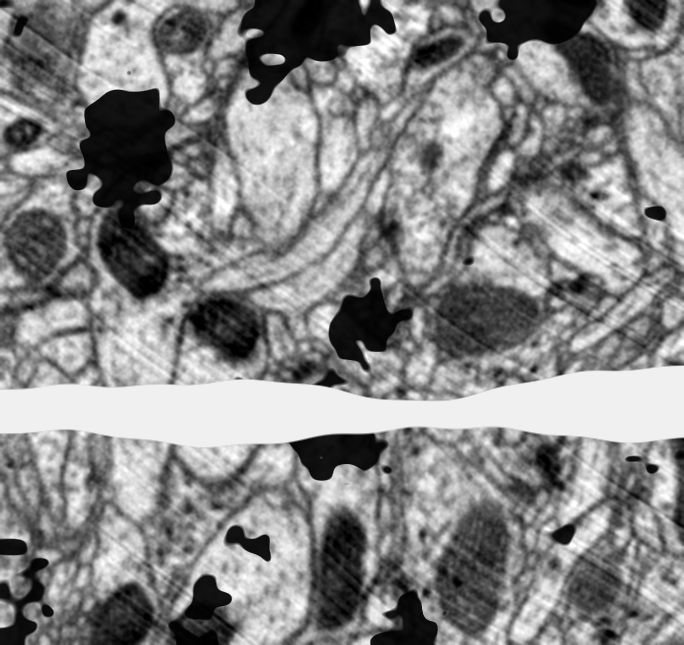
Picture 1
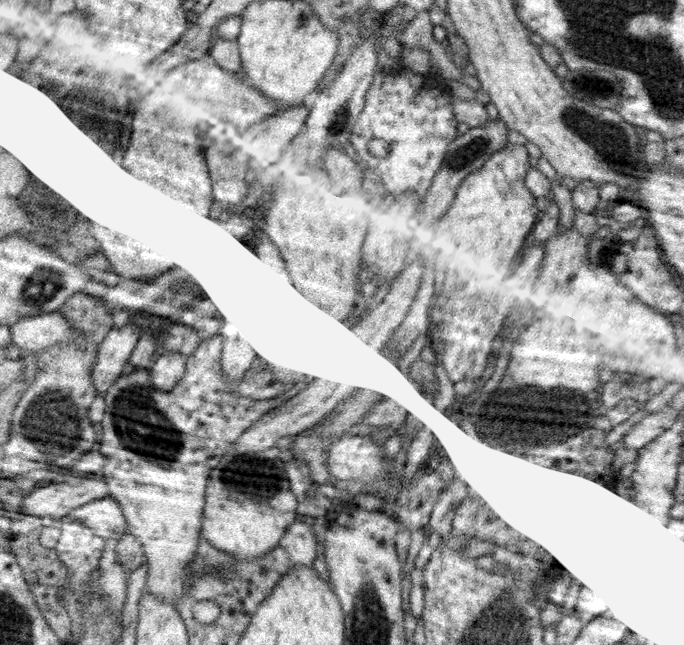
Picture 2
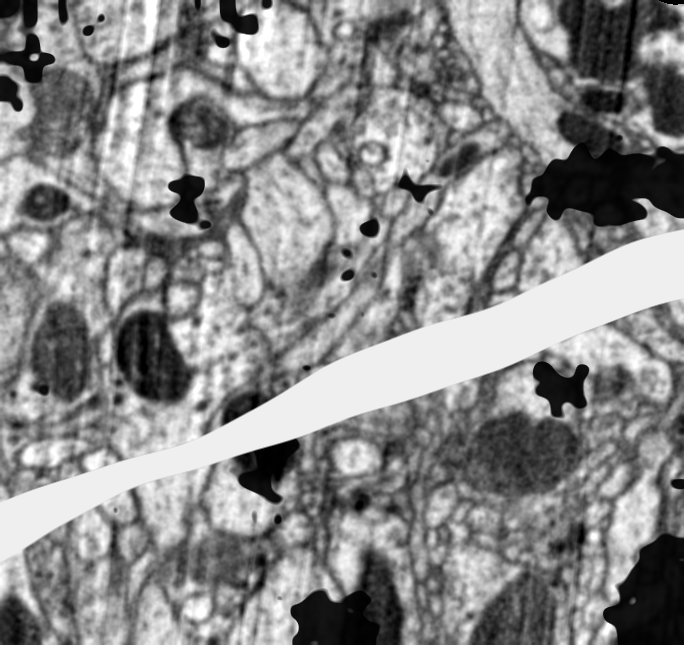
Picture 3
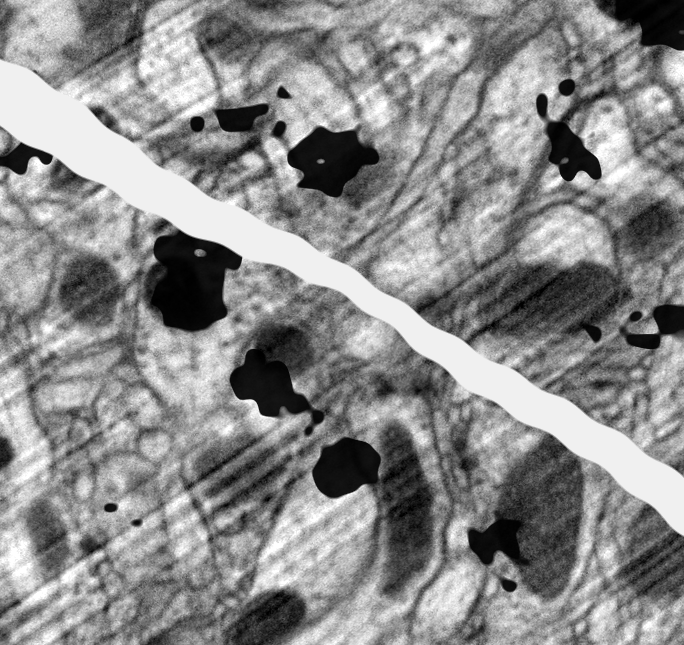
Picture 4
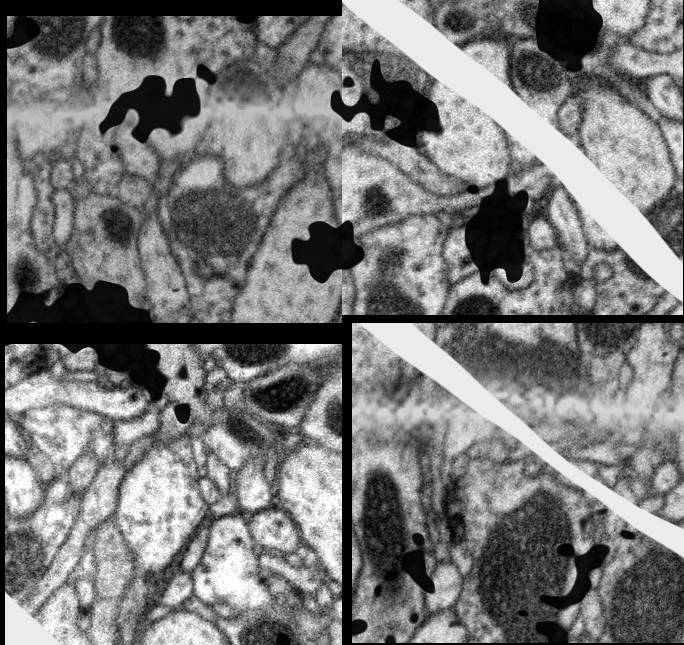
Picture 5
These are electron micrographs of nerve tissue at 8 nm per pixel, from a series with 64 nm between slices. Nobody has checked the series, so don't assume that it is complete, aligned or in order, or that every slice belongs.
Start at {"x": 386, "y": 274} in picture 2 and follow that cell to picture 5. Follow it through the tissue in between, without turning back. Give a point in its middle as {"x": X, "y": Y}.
{"x": 22, "y": 490}

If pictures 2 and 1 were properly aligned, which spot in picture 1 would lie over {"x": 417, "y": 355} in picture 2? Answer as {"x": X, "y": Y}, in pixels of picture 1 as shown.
{"x": 373, "y": 243}

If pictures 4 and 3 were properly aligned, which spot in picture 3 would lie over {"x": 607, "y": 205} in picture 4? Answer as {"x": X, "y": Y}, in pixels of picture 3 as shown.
{"x": 571, "y": 365}

